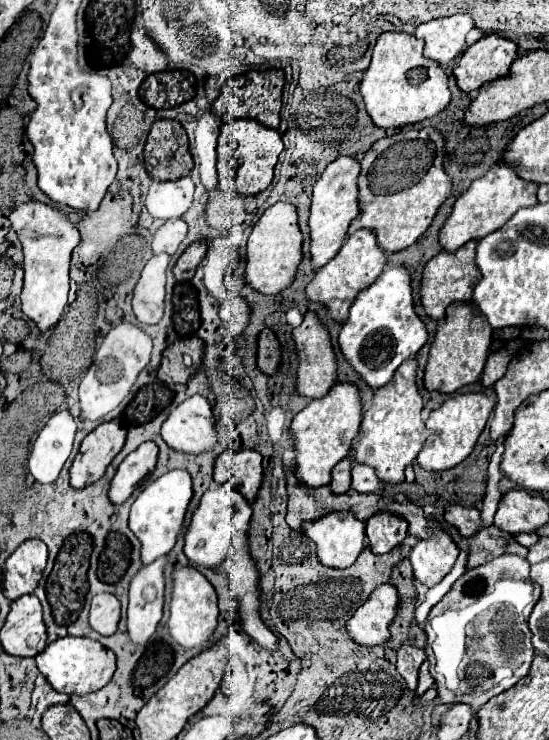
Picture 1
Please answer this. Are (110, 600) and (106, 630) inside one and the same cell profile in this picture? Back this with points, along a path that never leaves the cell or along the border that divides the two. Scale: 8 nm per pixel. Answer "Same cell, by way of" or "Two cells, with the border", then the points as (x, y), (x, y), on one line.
Same cell, by way of (106, 615)

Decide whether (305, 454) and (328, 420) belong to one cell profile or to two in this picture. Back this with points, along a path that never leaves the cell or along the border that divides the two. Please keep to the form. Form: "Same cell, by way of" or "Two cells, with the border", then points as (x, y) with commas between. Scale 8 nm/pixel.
Same cell, by way of (317, 439)

